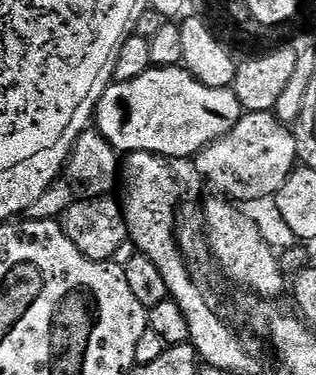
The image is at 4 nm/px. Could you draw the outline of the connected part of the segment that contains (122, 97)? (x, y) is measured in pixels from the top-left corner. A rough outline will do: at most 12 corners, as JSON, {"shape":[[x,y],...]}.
{"shape":[[180,65],[113,82],[94,127],[120,153],[181,161],[245,114]]}

